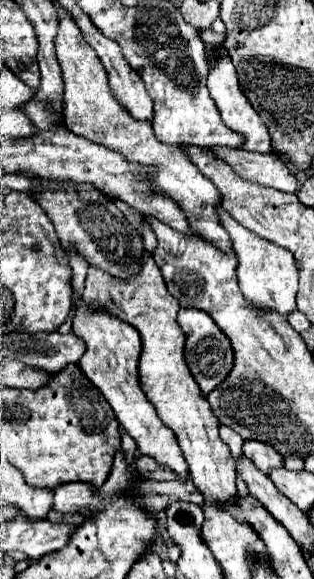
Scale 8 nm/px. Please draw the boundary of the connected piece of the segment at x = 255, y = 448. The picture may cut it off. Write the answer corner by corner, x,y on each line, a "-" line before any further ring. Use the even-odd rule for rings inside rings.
246,440
244,442
244,456
250,458
258,466
258,470
262,470
266,476
270,474
270,468
284,466
284,458
272,446
266,446
264,442

